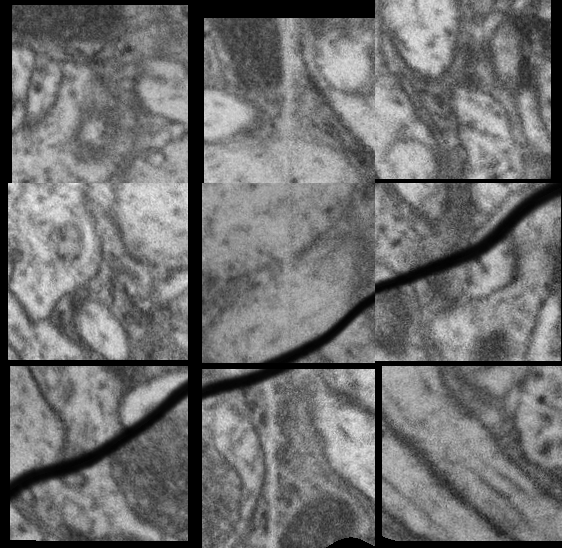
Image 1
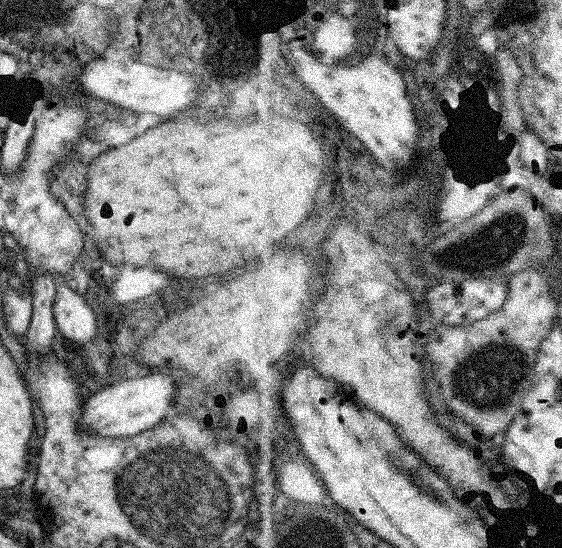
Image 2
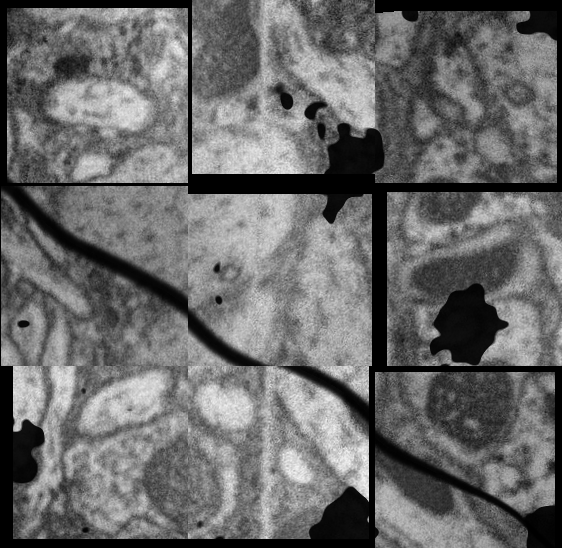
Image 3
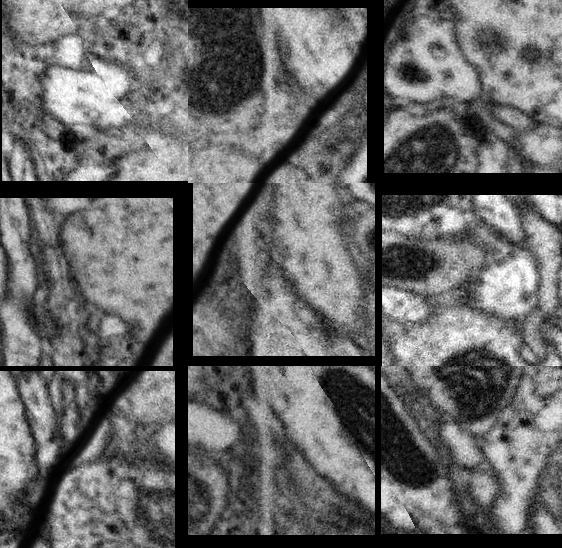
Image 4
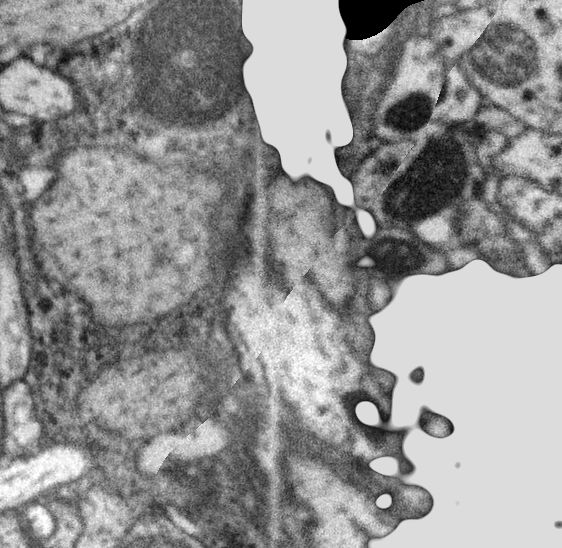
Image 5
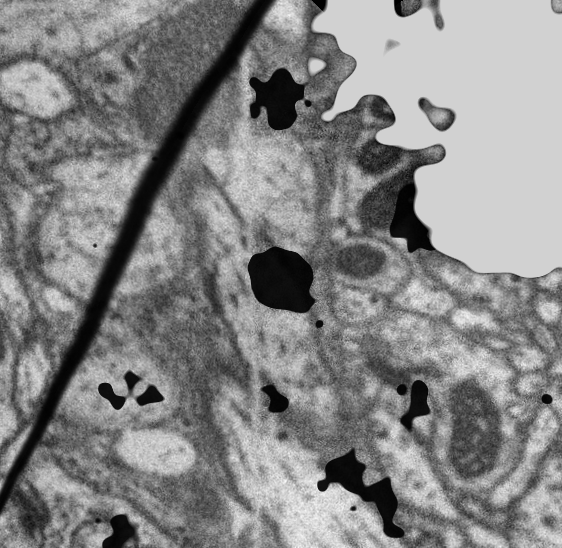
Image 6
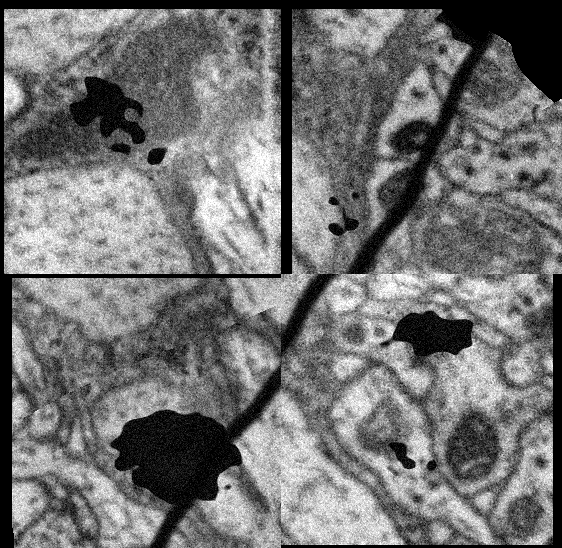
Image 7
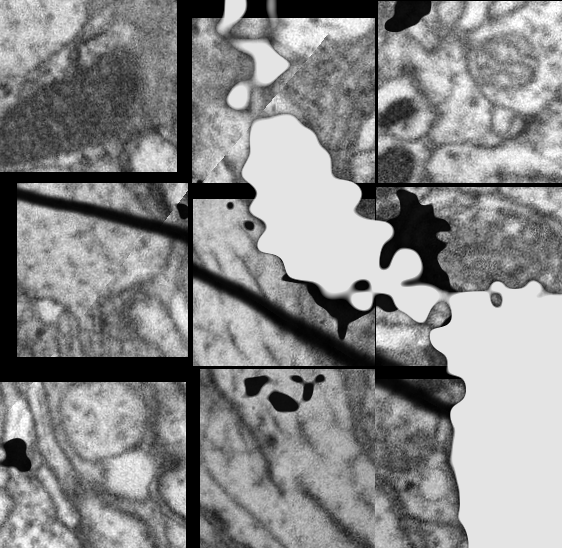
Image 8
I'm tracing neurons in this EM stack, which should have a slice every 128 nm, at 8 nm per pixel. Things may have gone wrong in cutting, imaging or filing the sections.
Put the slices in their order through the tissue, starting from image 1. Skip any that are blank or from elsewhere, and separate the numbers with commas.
1, 2, 3, 4, 5, 6, 7, 8

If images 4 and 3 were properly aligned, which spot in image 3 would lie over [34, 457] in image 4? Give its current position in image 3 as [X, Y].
[41, 410]

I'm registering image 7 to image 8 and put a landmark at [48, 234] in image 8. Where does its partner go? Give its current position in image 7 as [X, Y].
[39, 266]

